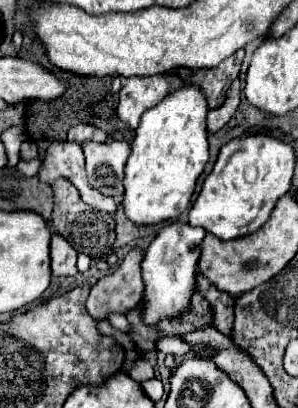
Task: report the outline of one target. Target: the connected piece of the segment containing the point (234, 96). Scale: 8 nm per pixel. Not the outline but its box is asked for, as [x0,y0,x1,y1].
[208,80,240,132]

